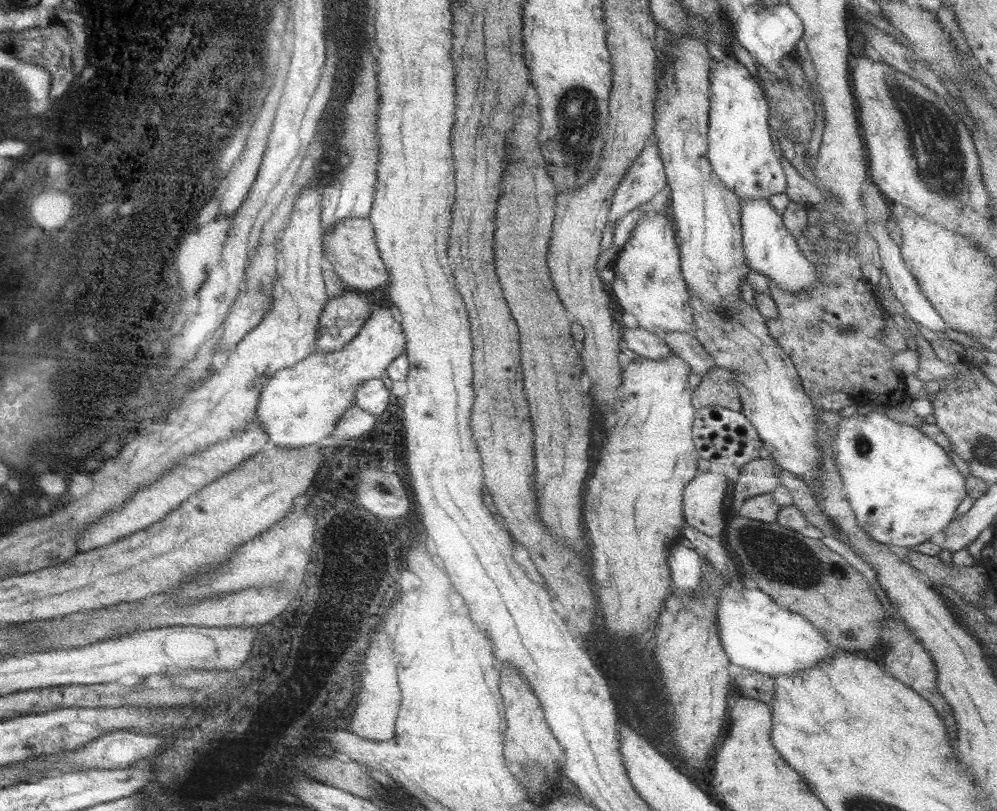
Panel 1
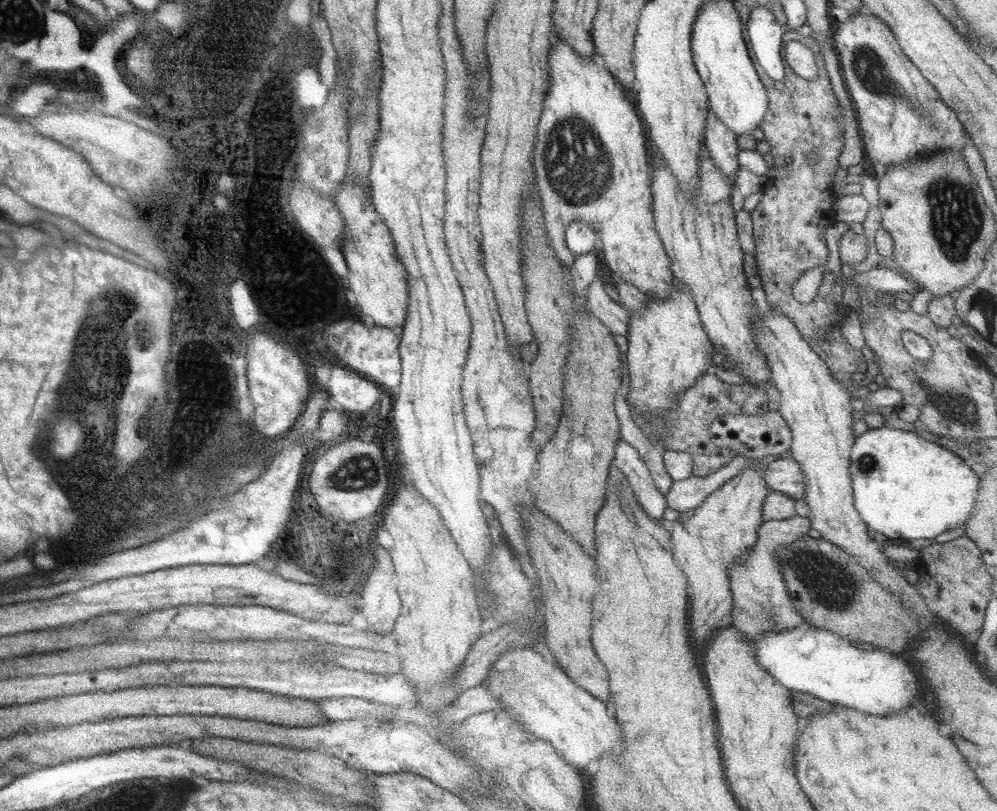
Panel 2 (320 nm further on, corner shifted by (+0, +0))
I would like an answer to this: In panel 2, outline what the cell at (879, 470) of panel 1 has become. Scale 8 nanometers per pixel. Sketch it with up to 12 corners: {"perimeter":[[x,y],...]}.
{"perimeter":[[912,431],[855,437],[854,506],[889,539],[971,522],[981,478]]}

